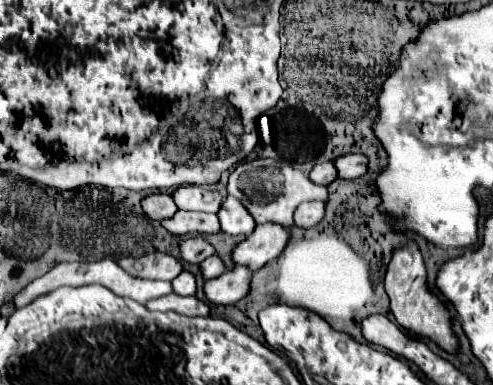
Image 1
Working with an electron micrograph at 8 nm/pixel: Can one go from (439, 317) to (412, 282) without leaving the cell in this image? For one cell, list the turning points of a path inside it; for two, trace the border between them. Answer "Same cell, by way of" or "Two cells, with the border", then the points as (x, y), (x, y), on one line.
Same cell, by way of (426, 299)

